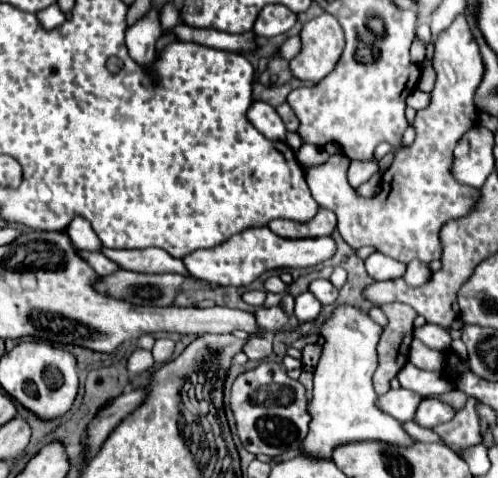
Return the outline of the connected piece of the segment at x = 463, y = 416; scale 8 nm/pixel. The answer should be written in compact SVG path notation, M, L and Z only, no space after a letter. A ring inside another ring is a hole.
M471 397L467 401L467 405L461 411L457 411L457 415L455 415L455 419L451 419L451 423L441 423L441 425L433 427L433 431L437 431L451 449L457 447L457 451L461 451L463 447L481 443L479 417L475 413L475 405L477 405L477 399Z

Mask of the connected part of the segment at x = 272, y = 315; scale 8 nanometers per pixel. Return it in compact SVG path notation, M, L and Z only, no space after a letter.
M259 307L255 311L255 319L259 329L263 329L263 335L277 335L287 325L287 315L281 307Z

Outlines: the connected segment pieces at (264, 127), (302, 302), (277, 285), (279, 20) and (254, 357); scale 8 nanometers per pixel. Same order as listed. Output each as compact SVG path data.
M255 101L251 105L247 117L255 125L255 129L261 135L265 135L267 139L271 139L271 141L275 141L275 139L281 141L285 137L285 133L287 133L287 129L285 129L281 117L277 115L277 111L265 101Z
M309 291L295 297L295 317L301 325L313 323L319 317L319 313L321 313L321 303Z
M273 275L273 277L269 277L269 279L265 281L265 291L271 291L271 293L285 293L287 289L289 289L289 285L283 283L283 281L279 279L279 275Z
M273 3L263 7L263 11L255 21L253 31L259 37L275 37L289 31L295 23L297 23L297 15L289 7Z
M251 337L243 349L243 353L251 359L251 361L263 361L273 353L273 343L267 337Z

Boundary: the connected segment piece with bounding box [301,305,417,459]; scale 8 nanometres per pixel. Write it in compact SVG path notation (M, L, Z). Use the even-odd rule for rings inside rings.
M341 305L323 325L321 335L325 337L325 345L313 372L313 399L309 401L311 423L301 455L311 459L331 459L335 447L355 441L383 441L397 447L411 447L411 443L417 443L417 439L407 435L401 421L377 407L379 395L373 389L371 375L377 369L375 347L381 327L371 321L367 313L361 313L351 305Z

